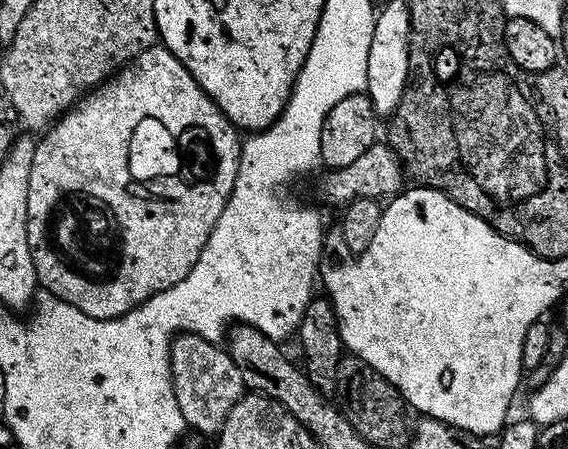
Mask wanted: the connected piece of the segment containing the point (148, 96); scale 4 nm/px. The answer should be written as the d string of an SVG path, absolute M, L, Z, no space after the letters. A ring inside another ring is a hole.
M162 44L145 48L94 92L84 94L43 136L43 139L40 137L36 141L33 168L29 168L27 235L35 265L35 277L46 293L65 300L65 304L73 304L73 308L85 312L85 316L120 318L125 312L135 310L145 300L149 300L149 296L189 276L193 264L197 264L197 256L201 256L201 248L205 248L209 240L209 232L213 232L213 224L217 224L233 192L239 167L241 134L225 116L225 112L221 112L221 108L204 92L201 84L193 80L189 68L185 68L185 64L181 64L181 60L173 56L173 52L169 52Z

